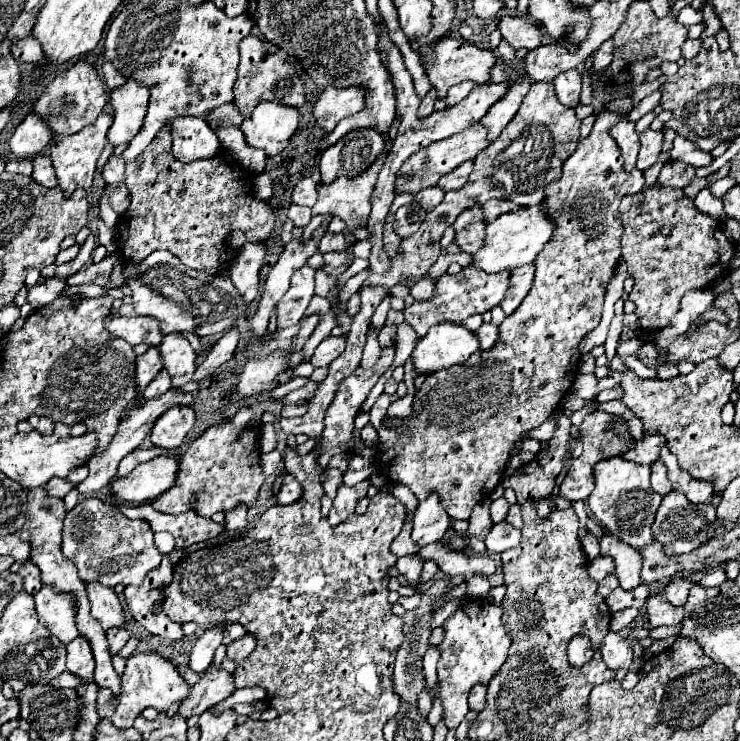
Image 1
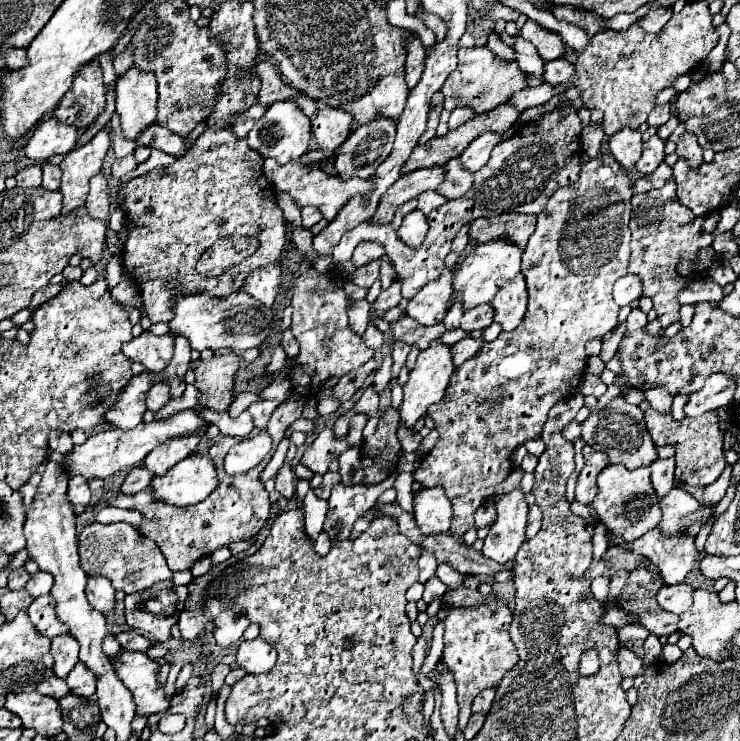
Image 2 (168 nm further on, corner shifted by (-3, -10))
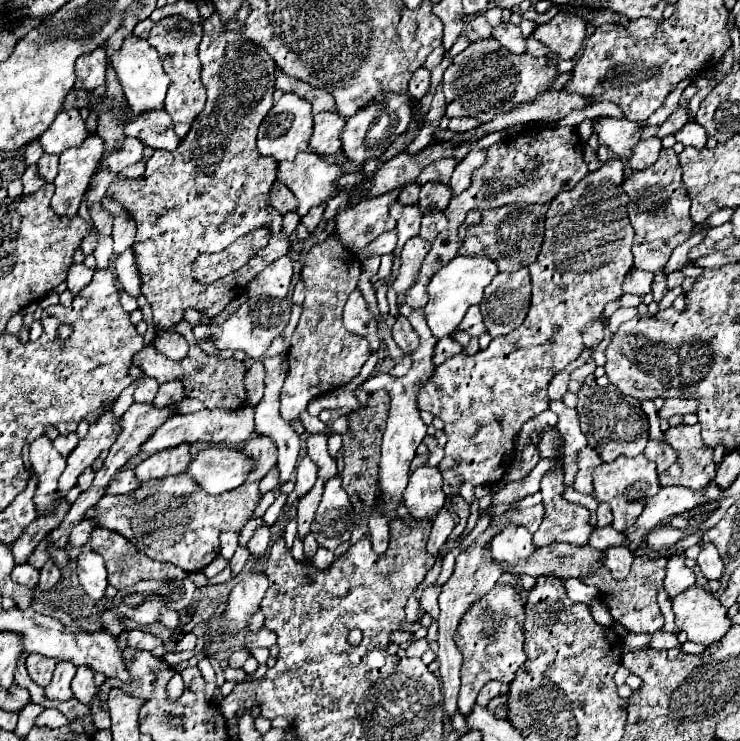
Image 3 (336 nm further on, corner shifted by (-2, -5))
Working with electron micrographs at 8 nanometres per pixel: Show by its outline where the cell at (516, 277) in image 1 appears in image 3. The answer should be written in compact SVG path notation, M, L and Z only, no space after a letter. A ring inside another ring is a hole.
M528 269L516 273L498 273L480 301L486 333L490 337L508 335L518 329L528 313L532 297Z

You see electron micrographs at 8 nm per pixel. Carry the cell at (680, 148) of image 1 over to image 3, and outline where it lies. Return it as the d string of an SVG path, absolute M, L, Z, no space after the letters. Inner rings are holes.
M688 121L678 133L676 133L676 141L680 141L682 145L692 145L696 149L702 149L706 147L706 141L708 141L708 135L706 135L706 129L694 121Z

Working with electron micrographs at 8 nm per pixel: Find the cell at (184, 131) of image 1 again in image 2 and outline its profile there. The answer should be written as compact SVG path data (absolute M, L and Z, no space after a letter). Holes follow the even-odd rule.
M155 124L149 126L149 130L145 130L145 134L141 134L141 138L137 138L137 144L149 146L149 148L157 148L169 156L183 156L189 146L187 140L183 136L177 136L165 128L159 128Z

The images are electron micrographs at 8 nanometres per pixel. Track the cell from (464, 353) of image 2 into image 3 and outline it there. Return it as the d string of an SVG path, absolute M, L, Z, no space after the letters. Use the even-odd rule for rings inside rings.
M444 337L444 339L440 339L438 343L436 343L436 349L434 349L434 357L432 357L432 361L434 361L434 367L438 367L438 365L442 365L448 357L452 357L452 355L456 355L458 351L462 351L462 347L452 339L452 337Z

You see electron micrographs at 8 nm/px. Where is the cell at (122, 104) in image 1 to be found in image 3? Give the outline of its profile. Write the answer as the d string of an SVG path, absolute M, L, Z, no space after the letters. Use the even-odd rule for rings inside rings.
M130 33L124 39L122 47L110 57L110 61L112 61L112 67L116 71L120 85L124 89L124 97L126 97L126 101L134 113L160 109L164 105L164 97L168 91L170 79L162 69L162 61L160 61L156 49L144 37L136 37L134 33Z

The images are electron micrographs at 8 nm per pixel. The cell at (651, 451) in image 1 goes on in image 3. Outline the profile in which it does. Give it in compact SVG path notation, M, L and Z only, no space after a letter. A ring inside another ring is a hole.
M582 385L578 391L576 411L580 417L580 429L588 437L588 445L596 449L602 461L614 461L618 455L636 457L644 451L648 441L648 417L644 415L640 401L632 397L624 397L614 385L606 387L588 387Z

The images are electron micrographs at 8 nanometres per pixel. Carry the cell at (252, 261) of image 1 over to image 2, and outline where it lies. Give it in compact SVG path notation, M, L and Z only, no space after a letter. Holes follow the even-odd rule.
M267 264L257 270L253 270L245 282L243 290L259 300L263 306L271 308L277 294L279 294L279 282L281 282L281 266L279 264Z

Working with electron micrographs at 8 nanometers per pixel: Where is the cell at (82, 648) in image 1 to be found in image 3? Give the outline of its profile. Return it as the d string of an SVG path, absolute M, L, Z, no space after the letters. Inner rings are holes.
M90 669L76 671L76 677L72 681L72 693L80 703L84 703L84 705L92 703L94 695L96 695L96 685L94 685L94 673Z

